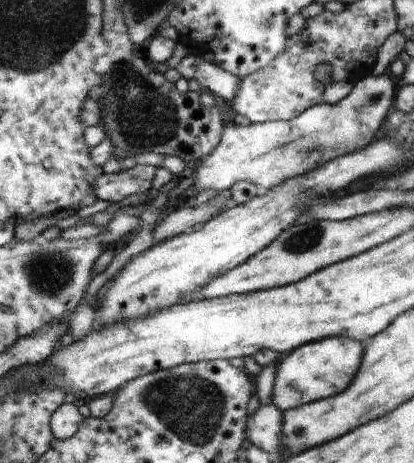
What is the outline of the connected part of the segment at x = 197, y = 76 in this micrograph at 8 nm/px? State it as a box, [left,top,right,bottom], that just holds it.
[176,54,241,102]

